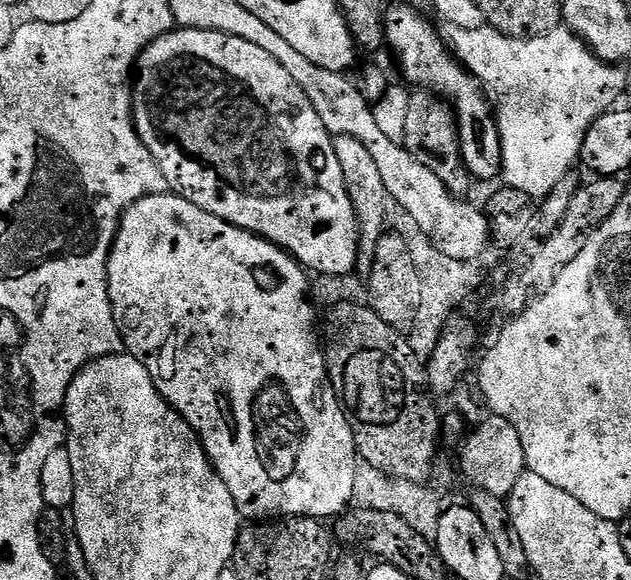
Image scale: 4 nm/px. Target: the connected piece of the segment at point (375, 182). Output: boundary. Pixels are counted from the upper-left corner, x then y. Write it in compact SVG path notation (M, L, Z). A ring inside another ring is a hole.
M351 136L333 137L334 149L336 150L336 162L340 162L340 170L344 174L346 193L350 196L352 206L356 210L358 219L358 254L357 271L362 274L369 273L374 265L374 251L378 245L378 239L387 231L386 215L392 209L392 201L384 182L380 179L380 170L372 159L372 154L356 138Z

